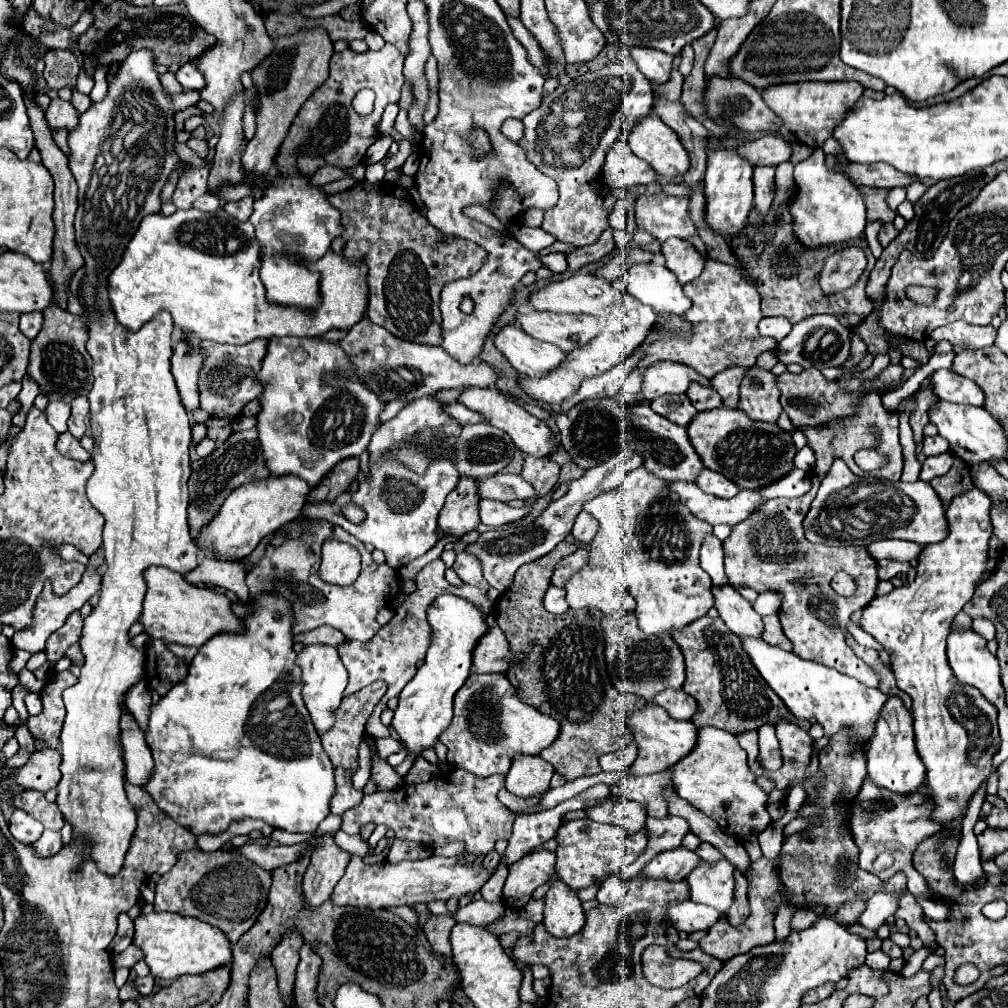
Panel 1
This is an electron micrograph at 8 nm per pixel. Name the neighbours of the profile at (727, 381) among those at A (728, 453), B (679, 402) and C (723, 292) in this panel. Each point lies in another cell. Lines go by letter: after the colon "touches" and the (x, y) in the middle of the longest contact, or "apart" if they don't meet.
A: touches (730, 407)
B: apart
C: touches (727, 368)

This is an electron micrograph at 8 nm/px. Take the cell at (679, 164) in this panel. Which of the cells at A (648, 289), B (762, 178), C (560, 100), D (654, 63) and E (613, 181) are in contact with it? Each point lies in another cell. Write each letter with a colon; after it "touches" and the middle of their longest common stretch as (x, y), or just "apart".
A: apart
B: apart
C: touches (639, 120)
D: apart
E: touches (642, 159)

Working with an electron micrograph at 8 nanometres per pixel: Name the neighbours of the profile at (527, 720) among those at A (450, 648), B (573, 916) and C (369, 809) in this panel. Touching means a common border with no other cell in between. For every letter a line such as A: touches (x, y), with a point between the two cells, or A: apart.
A: touches (452, 706)
B: apart
C: touches (478, 775)

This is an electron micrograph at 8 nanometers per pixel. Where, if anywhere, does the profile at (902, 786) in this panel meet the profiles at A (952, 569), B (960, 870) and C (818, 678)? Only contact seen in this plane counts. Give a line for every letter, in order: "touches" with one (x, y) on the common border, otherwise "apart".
A: touches (916, 749)
B: apart
C: touches (876, 719)

